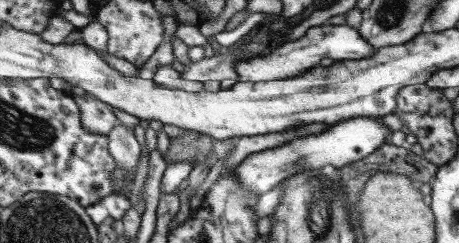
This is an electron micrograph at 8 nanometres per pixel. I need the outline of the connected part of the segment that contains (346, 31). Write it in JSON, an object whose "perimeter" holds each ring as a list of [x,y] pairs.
{"perimeter":[[[321,24],[313,26],[305,33],[284,45],[276,48],[268,55],[258,55],[257,57],[239,60],[232,72],[238,81],[243,82],[263,82],[271,80],[283,80],[301,75],[307,69],[316,67],[323,58],[333,62],[343,60],[361,60],[371,58],[377,54],[377,49],[369,45],[360,35],[359,29],[348,25]]]}

